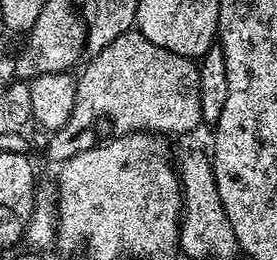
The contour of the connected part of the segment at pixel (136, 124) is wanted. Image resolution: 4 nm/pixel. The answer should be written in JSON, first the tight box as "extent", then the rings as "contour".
{"extent":[46,28,203,164],"contour":[[[131,28],[125,34],[116,36],[108,48],[104,48],[81,67],[77,79],[76,104],[72,104],[72,116],[68,116],[68,124],[47,137],[50,139],[46,142],[46,154],[54,164],[67,162],[80,152],[95,149],[94,125],[97,122],[110,122],[113,133],[118,136],[133,132],[155,132],[164,136],[166,133],[186,134],[203,125],[198,62],[176,52],[168,52],[168,48],[160,48],[160,44],[152,44],[152,40],[139,34],[137,29]]]}

